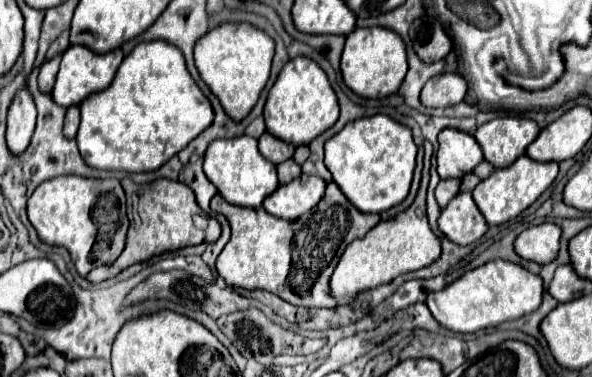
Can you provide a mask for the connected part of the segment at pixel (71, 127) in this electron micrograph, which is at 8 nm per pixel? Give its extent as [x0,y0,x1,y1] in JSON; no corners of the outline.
[64,106,80,138]

